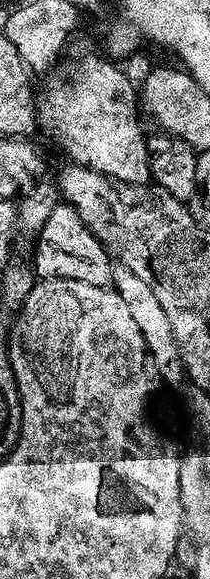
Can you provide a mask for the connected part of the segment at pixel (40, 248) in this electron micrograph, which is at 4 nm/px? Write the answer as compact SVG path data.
M59 204L52 216L48 216L48 224L44 224L44 228L39 232L34 248L32 265L39 279L67 278L105 287L113 283L115 263L110 251L86 227L84 220L69 204Z

